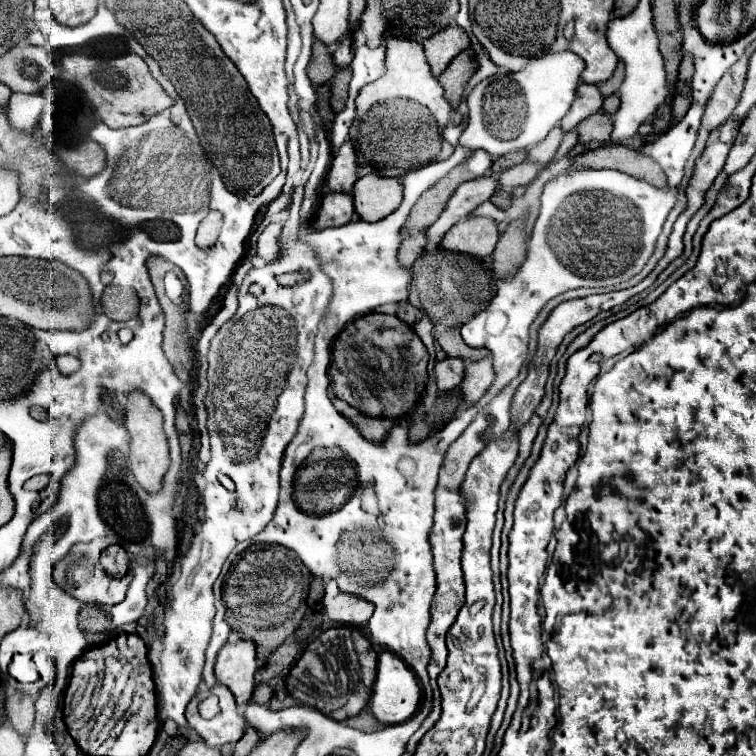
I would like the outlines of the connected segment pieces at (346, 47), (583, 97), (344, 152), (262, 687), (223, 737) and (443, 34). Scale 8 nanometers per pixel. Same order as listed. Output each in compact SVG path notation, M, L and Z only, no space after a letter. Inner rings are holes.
M341 40L341 42L339 42L339 48L337 48L335 54L333 54L335 64L337 64L339 68L345 68L345 66L351 64L351 60L353 60L353 52L351 52L351 50L353 50L353 48L351 48L351 40Z
M579 84L577 88L577 100L573 102L573 108L569 112L569 116L565 116L565 120L561 120L561 128L565 132L573 130L579 122L583 122L585 118L589 118L591 114L599 112L603 106L603 94L599 92L599 86L595 84Z
M347 140L333 158L333 164L331 164L331 170L327 176L329 188L335 192L351 192L353 184L359 178L357 170L359 170L359 164L357 164L353 142Z
M261 682L261 684L257 684L257 688L253 692L253 700L259 702L259 704L267 704L271 700L271 694L273 694L271 684L269 682Z
M215 684L213 688L207 688L207 690L197 692L197 696L189 702L189 708L187 708L185 716L189 720L189 726L205 742L209 742L211 748L221 748L223 744L237 742L243 736L243 732L245 732L245 718L237 712L235 696L223 684ZM211 694L215 694L219 698L221 712L215 718L205 720L199 714L199 704L201 704L201 700L205 700Z
M447 26L435 36L425 38L423 48L425 56L429 58L429 66L433 68L433 74L439 76L457 54L469 48L469 44L469 36L461 26Z

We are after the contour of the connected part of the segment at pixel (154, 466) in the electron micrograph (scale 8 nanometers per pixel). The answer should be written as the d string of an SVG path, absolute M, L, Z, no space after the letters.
M131 392L127 396L127 418L125 426L131 434L131 454L129 454L129 470L133 472L135 480L147 490L147 492L161 492L163 488L163 478L169 470L171 458L169 458L169 444L167 436L163 432L163 416L149 404L147 396L141 396L141 392Z

